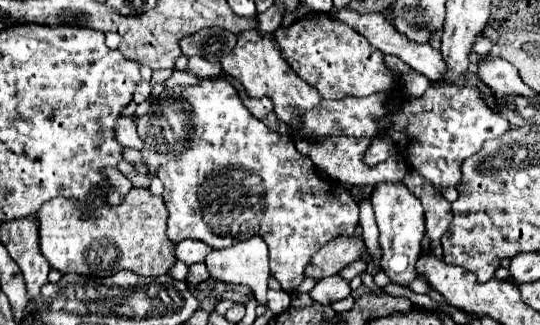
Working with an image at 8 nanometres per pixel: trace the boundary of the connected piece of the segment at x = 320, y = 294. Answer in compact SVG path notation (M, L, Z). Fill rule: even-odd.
M334 275L334 277L326 277L326 279L318 281L314 285L314 289L310 291L310 297L314 301L318 301L320 305L332 305L334 301L350 297L350 293L352 293L350 281Z

